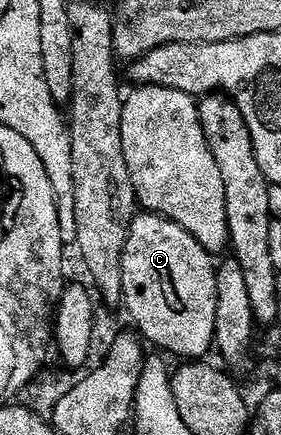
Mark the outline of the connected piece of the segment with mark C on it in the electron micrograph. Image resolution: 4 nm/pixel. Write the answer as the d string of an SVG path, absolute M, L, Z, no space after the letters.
M135 213L126 247L122 250L122 296L124 310L130 313L131 320L138 325L137 333L147 343L150 341L152 345L167 350L162 351L167 355L182 358L178 360L205 359L206 353L214 346L217 275L215 259L188 231L180 228L180 224L163 218L161 214Z

